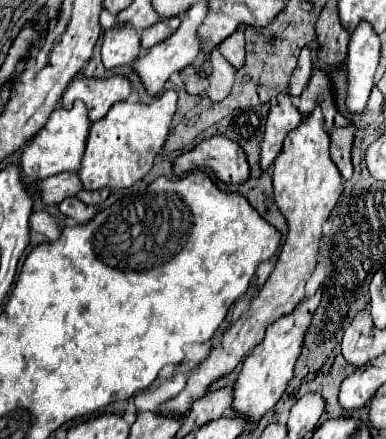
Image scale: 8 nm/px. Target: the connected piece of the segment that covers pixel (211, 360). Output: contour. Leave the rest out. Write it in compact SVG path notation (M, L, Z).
M317 108L311 116L307 116L297 130L289 132L289 136L285 138L281 156L277 156L273 168L275 168L273 172L275 202L289 226L289 232L279 252L279 258L275 262L275 268L269 274L263 288L259 290L257 298L251 300L249 310L225 330L221 338L221 346L217 344L211 348L209 356L203 362L199 362L195 372L191 372L185 388L175 398L161 404L155 410L157 414L185 418L189 414L191 402L205 396L213 382L231 374L235 366L241 362L241 358L263 340L267 326L271 326L281 316L287 316L287 312L291 312L305 296L305 282L309 280L317 264L321 226L329 218L331 208L337 204L343 190L343 178L337 172L337 166L329 158L329 134L323 130L321 108Z

